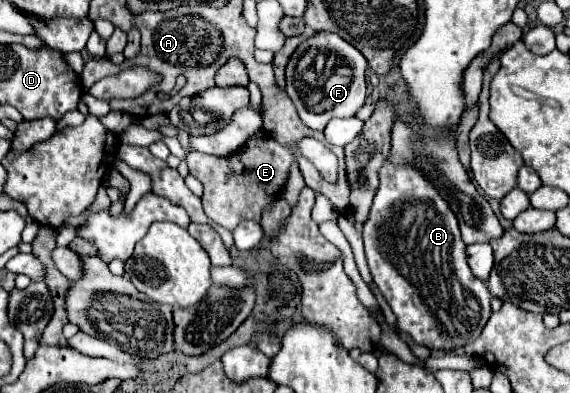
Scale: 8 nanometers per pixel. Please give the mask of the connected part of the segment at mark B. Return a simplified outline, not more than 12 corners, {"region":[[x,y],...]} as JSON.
{"region":[[385,159],[363,227],[415,345],[461,349],[491,315],[455,213]]}

